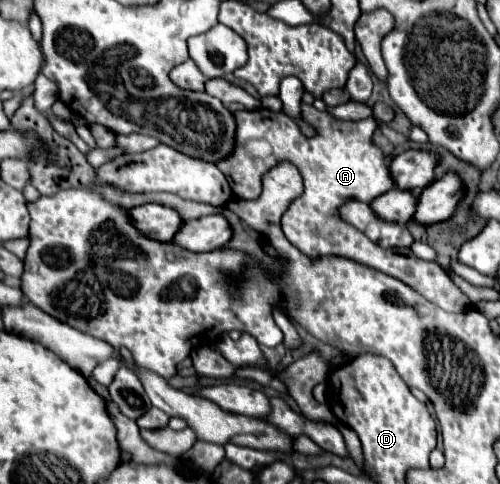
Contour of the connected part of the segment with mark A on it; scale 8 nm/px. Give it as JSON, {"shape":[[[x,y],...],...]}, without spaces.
{"shape":[[[300,104],[302,120],[310,124],[316,134],[306,136],[300,132],[296,120],[288,114],[272,112],[266,108],[258,110],[236,110],[236,148],[232,156],[220,160],[216,166],[224,172],[230,188],[244,200],[254,200],[262,192],[262,174],[272,170],[280,162],[292,162],[304,176],[304,194],[296,198],[288,212],[282,216],[282,230],[286,238],[300,248],[306,256],[350,256],[366,266],[372,266],[388,276],[394,276],[422,294],[426,300],[438,304],[446,312],[464,312],[470,306],[468,296],[450,280],[450,276],[436,264],[414,256],[408,248],[382,250],[370,242],[360,230],[340,218],[340,206],[348,200],[370,203],[380,194],[394,186],[388,164],[384,162],[382,150],[374,144],[376,120],[366,118],[358,122],[344,122],[334,118],[330,112],[318,111],[312,104]]]}

